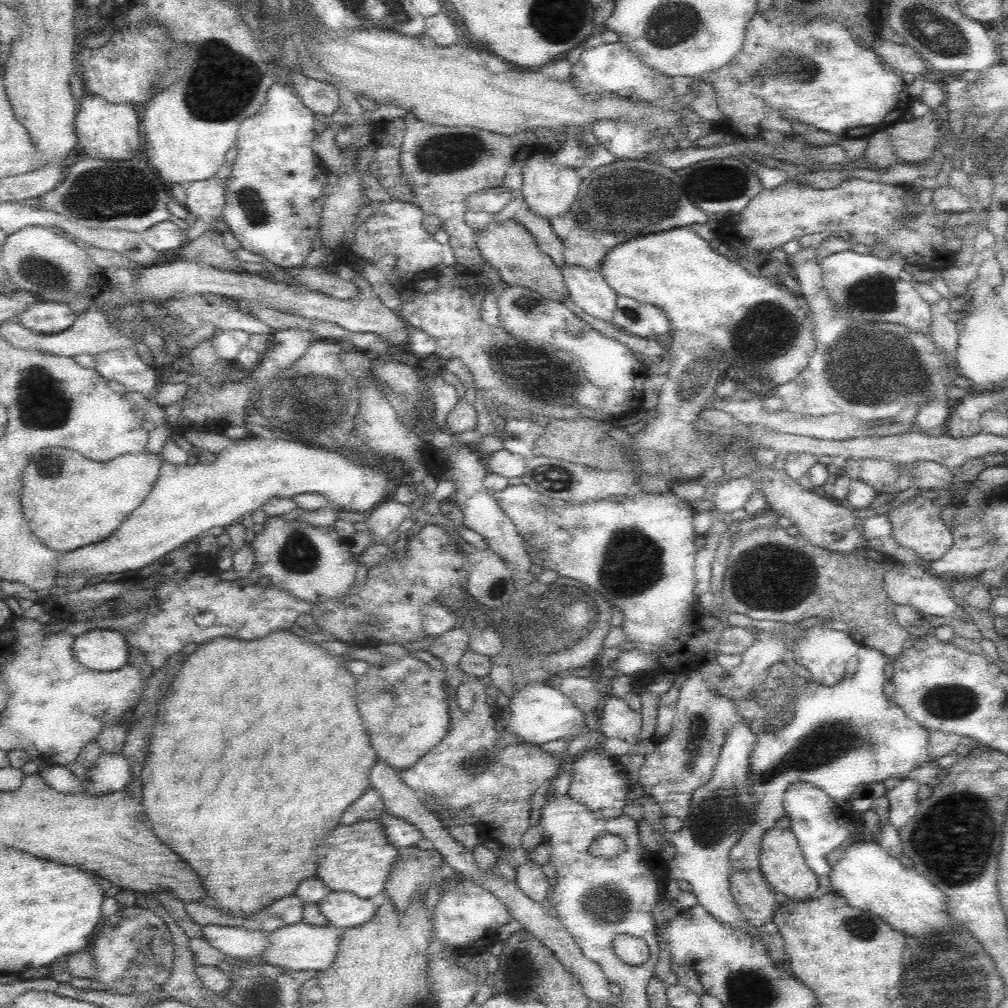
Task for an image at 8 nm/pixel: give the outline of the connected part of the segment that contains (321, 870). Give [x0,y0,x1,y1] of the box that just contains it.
[318,820,398,901]

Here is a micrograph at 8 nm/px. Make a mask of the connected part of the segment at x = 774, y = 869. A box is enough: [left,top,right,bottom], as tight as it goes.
[759,828,819,900]

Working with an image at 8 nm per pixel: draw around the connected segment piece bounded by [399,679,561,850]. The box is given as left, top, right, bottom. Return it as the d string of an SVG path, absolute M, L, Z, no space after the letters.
M477 679L470 680L471 688L475 692L475 699L473 703L473 707L467 713L461 711L459 707L449 707L449 715L450 715L450 725L448 728L448 733L444 736L444 739L436 744L434 748L431 748L422 758L419 758L410 768L406 770L399 771L401 779L410 787L412 790L415 790L421 794L426 795L434 795L438 801L440 801L440 820L442 820L442 824L444 821L450 821L450 823L462 823L462 824L469 824L476 826L480 832L482 832L482 836L484 838L492 838L492 840L498 840L498 842L502 842L506 848L510 850L514 850L514 848L520 848L521 846L521 838L522 835L528 830L528 827L531 825L529 818L530 818L530 800L531 796L534 792L542 791L541 786L546 782L546 780L553 780L555 776L560 771L560 755L552 755L551 753L544 752L540 745L533 744L528 745L524 739L516 734L506 730L500 729L496 725L494 717L492 717L492 702L487 700L486 693L484 689L487 685L482 684L482 682L478 681Z

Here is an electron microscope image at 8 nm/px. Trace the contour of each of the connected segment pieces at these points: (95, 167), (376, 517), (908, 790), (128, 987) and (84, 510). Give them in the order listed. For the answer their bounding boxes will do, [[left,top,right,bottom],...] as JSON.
[[42,154,170,233],[366,500,410,543],[887,777,918,829],[92,905,174,994],[21,448,163,552]]

